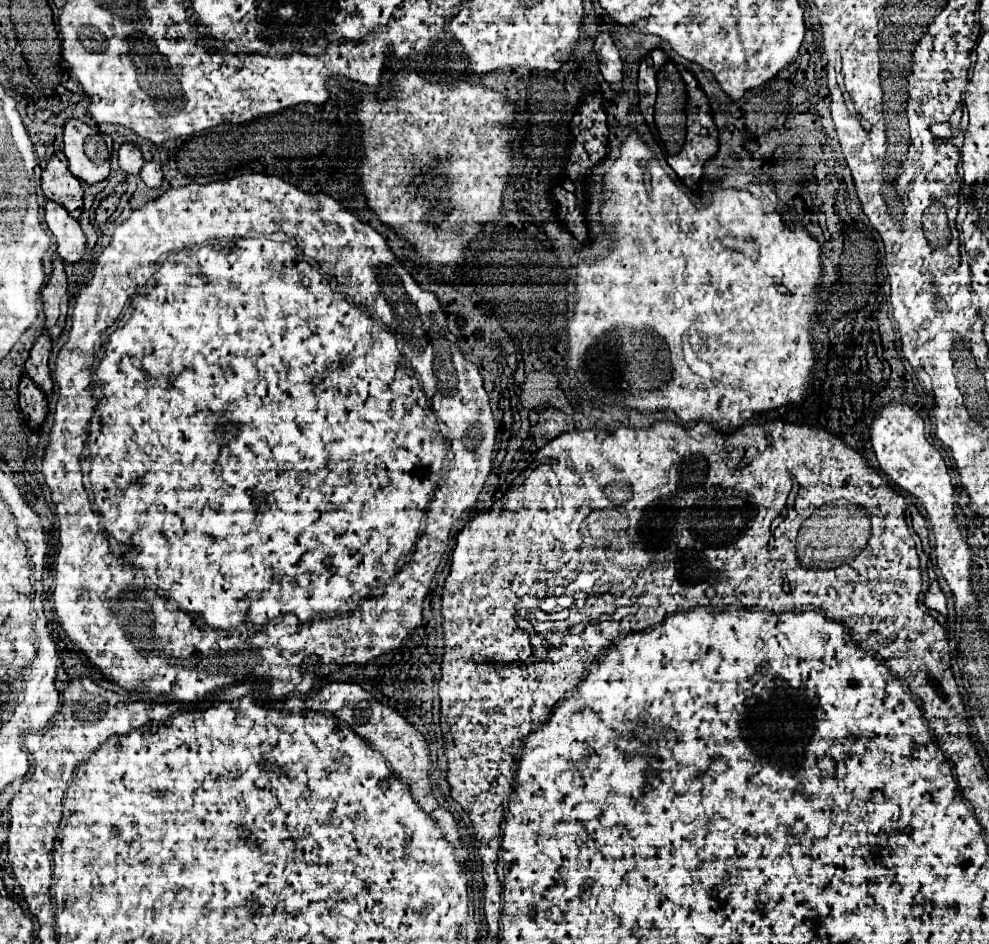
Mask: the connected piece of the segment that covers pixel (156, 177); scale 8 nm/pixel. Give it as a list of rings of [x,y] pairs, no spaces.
[[[146,161],[142,165],[142,171],[140,171],[140,177],[142,181],[148,185],[148,187],[160,187],[160,181],[162,181],[162,169],[156,161]]]

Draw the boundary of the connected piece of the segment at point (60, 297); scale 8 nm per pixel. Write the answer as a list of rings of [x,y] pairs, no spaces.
[[[54,257],[52,261],[52,275],[48,285],[42,289],[44,299],[44,315],[46,315],[46,331],[56,341],[60,331],[64,329],[66,311],[68,311],[68,287],[66,287],[66,273],[64,263],[60,257]]]

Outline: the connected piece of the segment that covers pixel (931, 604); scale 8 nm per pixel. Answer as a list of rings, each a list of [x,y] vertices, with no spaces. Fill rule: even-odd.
[[[928,562],[928,577],[930,579],[930,584],[923,603],[928,609],[935,610],[944,617],[947,617],[947,599],[940,588],[938,579],[934,573],[933,565],[930,562]]]

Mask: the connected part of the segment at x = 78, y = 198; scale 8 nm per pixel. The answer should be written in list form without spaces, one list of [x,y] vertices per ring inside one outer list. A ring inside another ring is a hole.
[[[56,151],[42,171],[42,191],[48,199],[60,203],[68,209],[68,213],[78,219],[82,213],[82,185],[70,173],[68,159],[62,151]]]

